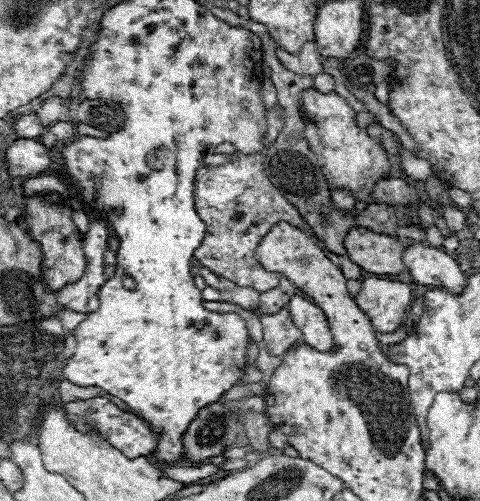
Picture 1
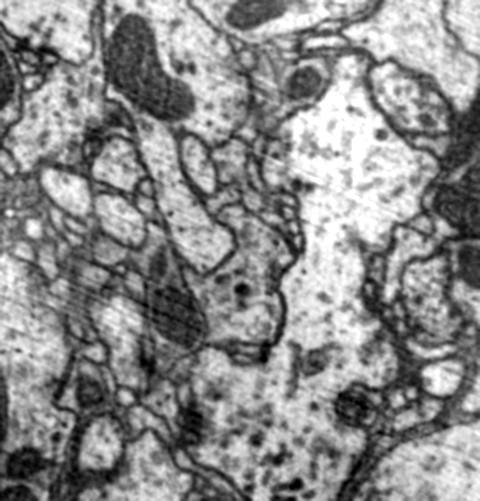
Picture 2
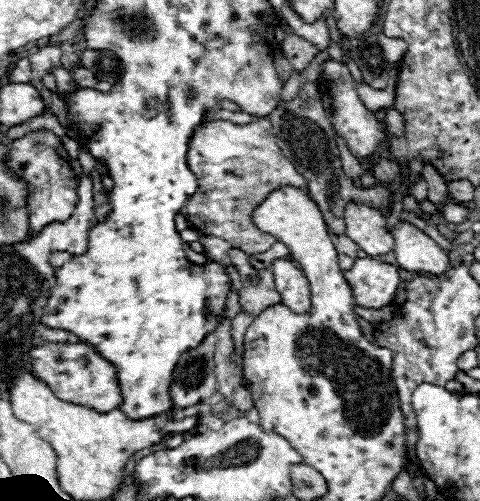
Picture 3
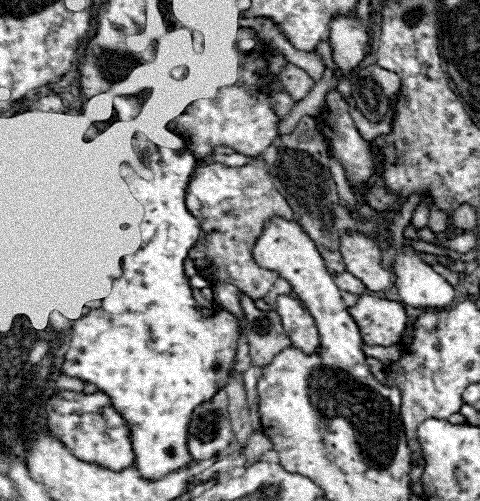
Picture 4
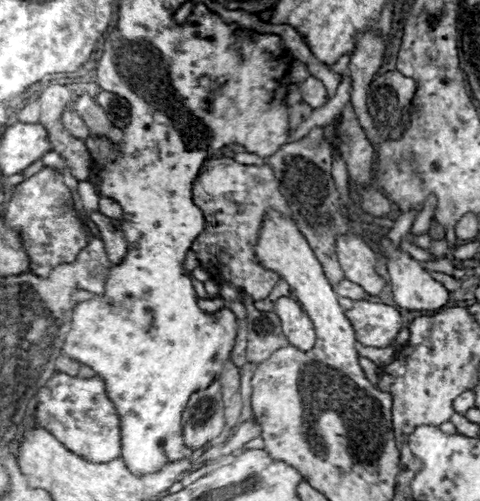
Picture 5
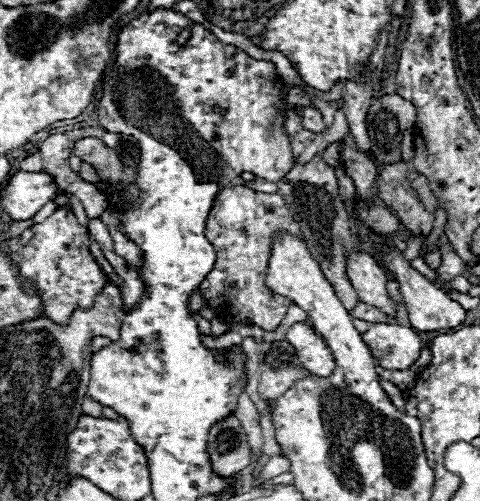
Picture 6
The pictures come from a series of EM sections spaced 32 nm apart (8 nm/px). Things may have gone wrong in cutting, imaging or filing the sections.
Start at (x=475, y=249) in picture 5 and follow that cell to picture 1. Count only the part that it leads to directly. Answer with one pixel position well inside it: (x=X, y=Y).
(x=457, y=222)

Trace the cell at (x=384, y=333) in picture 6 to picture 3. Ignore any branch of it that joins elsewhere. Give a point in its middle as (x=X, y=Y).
(x=375, y=284)

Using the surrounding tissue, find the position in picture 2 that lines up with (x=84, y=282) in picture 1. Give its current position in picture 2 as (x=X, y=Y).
(x=406, y=258)

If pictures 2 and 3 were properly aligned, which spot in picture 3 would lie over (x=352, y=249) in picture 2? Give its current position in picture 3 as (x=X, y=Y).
(x=125, y=221)

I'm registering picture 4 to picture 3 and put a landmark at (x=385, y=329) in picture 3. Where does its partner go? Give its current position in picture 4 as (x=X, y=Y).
(x=394, y=367)

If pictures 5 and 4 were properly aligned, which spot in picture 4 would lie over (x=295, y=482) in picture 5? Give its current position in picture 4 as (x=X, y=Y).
(x=311, y=496)

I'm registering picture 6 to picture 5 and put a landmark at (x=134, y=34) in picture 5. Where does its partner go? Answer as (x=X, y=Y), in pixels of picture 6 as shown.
(x=135, y=67)

